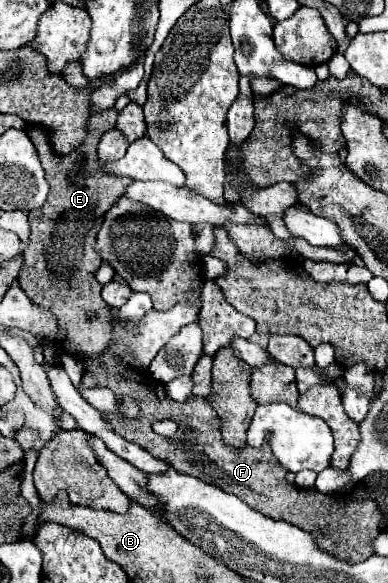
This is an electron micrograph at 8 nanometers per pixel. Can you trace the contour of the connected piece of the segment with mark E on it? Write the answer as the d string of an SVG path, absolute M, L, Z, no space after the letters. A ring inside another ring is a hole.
M109 109L89 117L83 145L65 157L53 153L49 137L41 127L27 127L27 135L37 147L51 189L47 203L29 213L31 241L23 251L25 267L21 269L17 281L19 285L23 283L23 291L33 305L49 309L49 313L53 313L59 321L59 335L55 337L55 343L59 343L57 353L101 353L111 341L109 307L101 299L101 285L95 281L95 271L103 263L103 259L95 253L95 237L103 225L105 213L127 191L131 179L111 177L99 169L97 143L105 131L115 127L117 115L119 113L115 109ZM87 311L97 311L97 317L89 319Z

